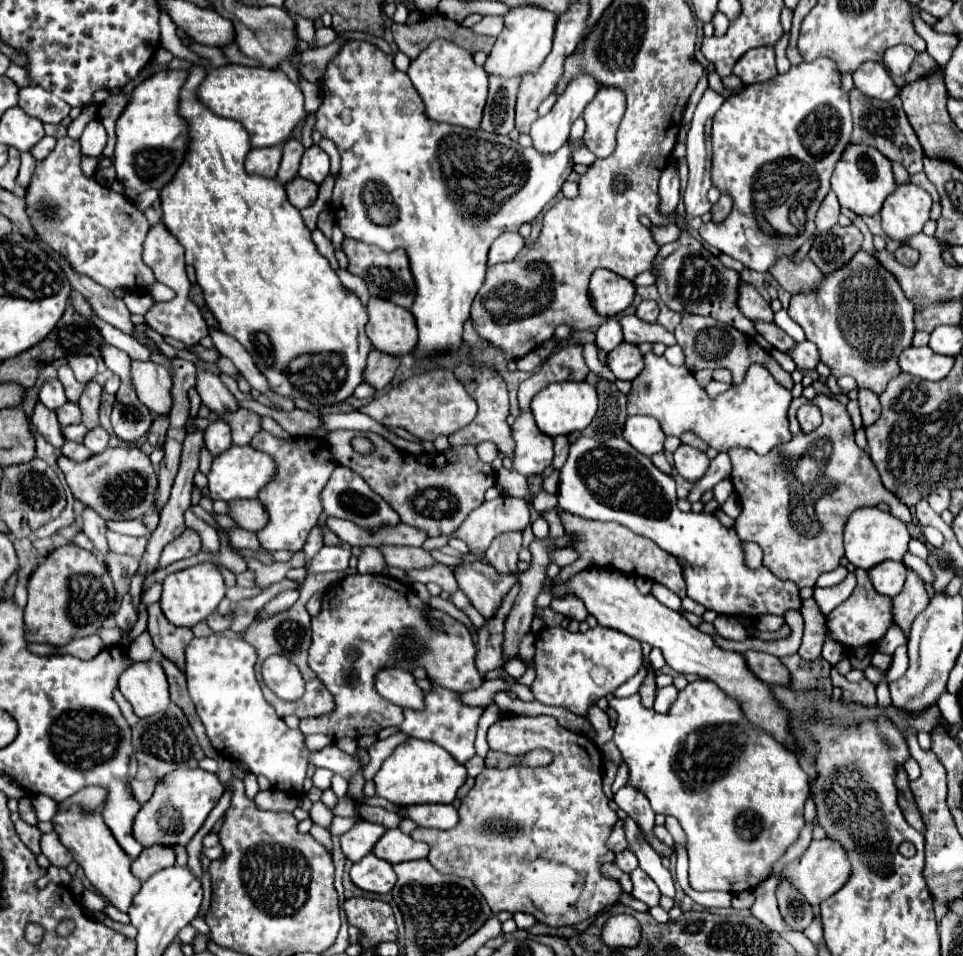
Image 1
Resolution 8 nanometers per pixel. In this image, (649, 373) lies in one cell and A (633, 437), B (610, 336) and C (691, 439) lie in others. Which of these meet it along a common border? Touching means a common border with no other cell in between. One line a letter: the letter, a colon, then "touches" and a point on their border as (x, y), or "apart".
A: touches (653, 417)
B: apart
C: touches (697, 437)

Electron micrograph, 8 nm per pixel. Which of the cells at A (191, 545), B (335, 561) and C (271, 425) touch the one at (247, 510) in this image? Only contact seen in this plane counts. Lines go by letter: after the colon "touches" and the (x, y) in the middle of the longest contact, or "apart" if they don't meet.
A: apart
B: apart
C: apart

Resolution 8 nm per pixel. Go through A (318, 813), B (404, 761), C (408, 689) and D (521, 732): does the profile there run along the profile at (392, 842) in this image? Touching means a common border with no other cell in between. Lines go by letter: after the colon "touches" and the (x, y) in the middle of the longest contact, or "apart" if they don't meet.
A: apart
B: apart
C: apart
D: touches (424, 842)

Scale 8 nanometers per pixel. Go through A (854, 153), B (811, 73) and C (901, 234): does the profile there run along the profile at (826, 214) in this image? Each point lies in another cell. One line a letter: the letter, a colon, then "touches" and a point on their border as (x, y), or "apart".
A: touches (837, 197)
B: touches (817, 212)
C: apart

